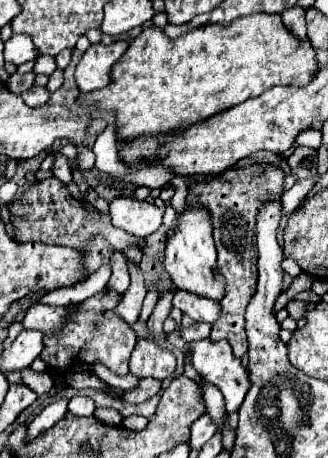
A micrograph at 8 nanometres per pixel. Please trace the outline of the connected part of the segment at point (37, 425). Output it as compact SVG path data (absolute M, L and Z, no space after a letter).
M57 399L55 403L47 405L47 407L27 425L27 433L25 433L27 441L33 441L43 429L53 427L53 425L67 413L67 403L69 403L67 399Z

